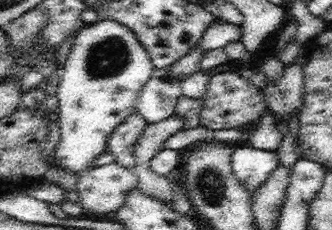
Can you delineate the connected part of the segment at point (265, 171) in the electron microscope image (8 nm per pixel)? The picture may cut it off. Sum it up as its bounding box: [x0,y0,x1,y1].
[233,145,279,193]

